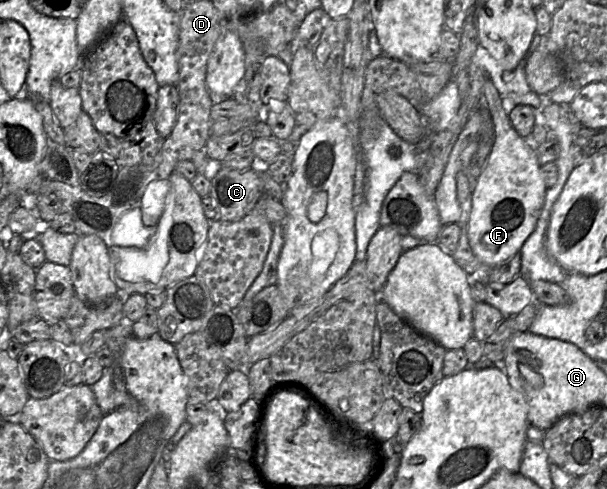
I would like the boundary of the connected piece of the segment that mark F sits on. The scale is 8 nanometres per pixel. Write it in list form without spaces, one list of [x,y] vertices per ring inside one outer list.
[[[490,77],[482,88],[480,107],[489,110],[494,126],[494,142],[486,164],[474,184],[472,208],[468,219],[468,239],[480,262],[487,267],[503,264],[521,251],[536,227],[541,214],[546,185],[536,150],[530,148],[512,127],[502,107],[501,95]]]

